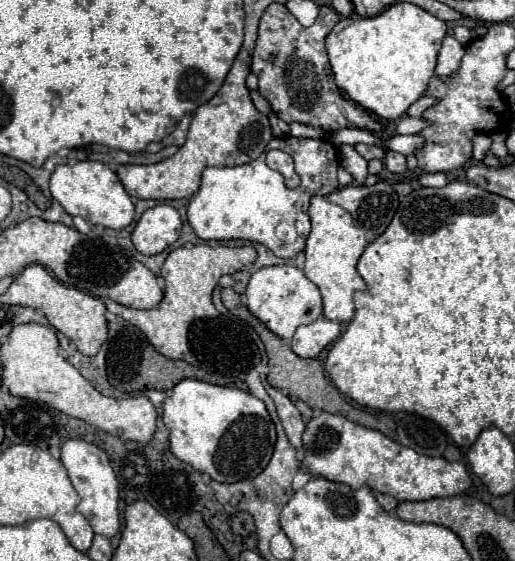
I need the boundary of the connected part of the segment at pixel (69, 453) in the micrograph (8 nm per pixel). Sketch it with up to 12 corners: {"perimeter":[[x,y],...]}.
{"perimeter":[[62,444],[62,464],[96,534],[120,530],[118,480],[108,454]]}

